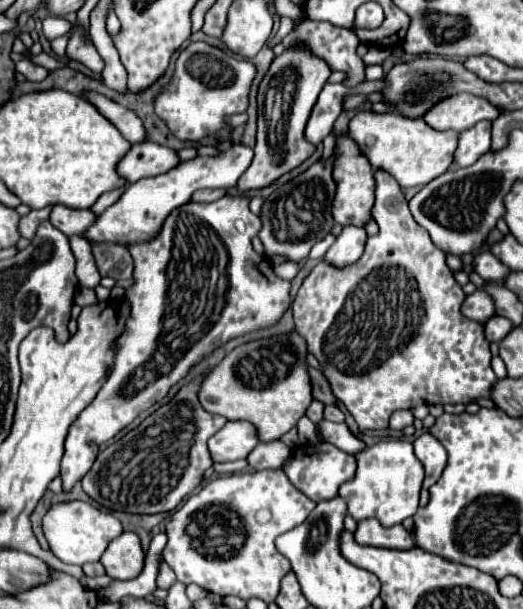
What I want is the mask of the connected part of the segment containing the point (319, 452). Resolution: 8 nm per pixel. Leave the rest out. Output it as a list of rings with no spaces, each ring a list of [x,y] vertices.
[[[321,443],[317,447],[308,446],[295,449],[293,455],[291,455],[291,459],[285,463],[283,471],[289,477],[289,481],[301,493],[305,493],[309,499],[313,499],[315,503],[319,503],[323,499],[333,499],[337,495],[339,485],[345,483],[345,481],[349,481],[349,477],[353,477],[355,459],[349,453],[337,451],[337,447],[333,447],[331,443]]]

